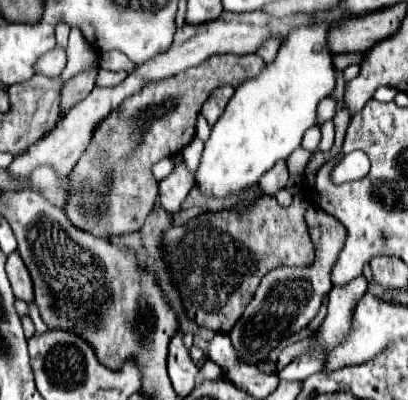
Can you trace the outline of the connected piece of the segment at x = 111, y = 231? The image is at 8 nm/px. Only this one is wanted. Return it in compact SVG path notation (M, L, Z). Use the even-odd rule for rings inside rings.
M258 53L214 55L180 75L172 75L172 79L152 83L152 87L144 87L144 91L124 99L118 111L96 127L88 149L70 173L76 179L76 195L68 199L64 213L68 213L72 225L104 239L140 231L158 197L152 165L192 143L196 117L214 89L222 85L240 87L244 81L260 75L264 67L266 63Z

